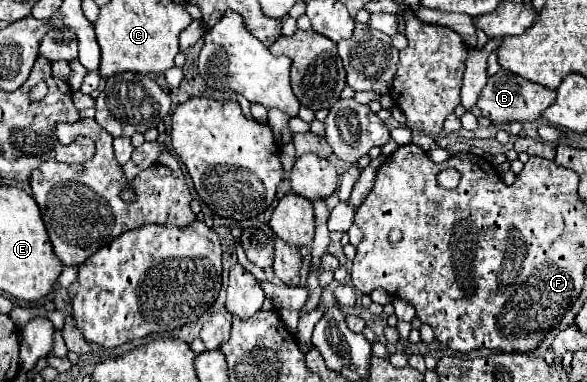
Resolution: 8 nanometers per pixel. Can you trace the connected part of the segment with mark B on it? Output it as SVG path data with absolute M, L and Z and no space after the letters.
M499 70L497 74L487 78L485 88L479 94L479 102L477 106L481 108L483 116L491 118L493 124L505 124L505 122L525 122L525 120L535 120L543 114L543 110L547 106L551 106L555 102L555 90L547 88L547 86L539 86L531 80L525 80L517 74L511 74L507 70Z

